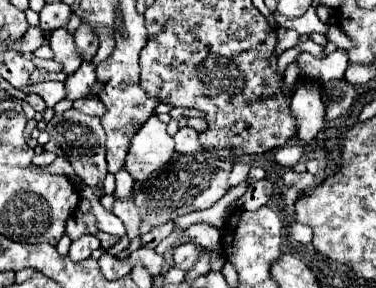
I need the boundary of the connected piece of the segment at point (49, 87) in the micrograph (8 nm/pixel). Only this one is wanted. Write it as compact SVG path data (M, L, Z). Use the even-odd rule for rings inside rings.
M41 82L41 84L36 84L35 87L24 87L21 91L26 94L39 94L49 108L53 108L59 100L67 98L67 90L65 90L63 82Z

